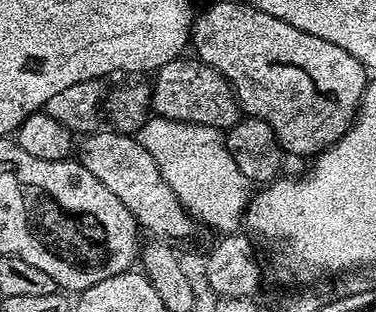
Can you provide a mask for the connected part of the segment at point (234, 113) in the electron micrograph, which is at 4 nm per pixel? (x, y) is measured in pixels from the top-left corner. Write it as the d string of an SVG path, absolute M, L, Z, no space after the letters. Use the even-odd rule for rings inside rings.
M179 58L160 66L151 87L151 107L159 116L176 122L196 123L225 131L242 116L239 102L232 86L216 69L210 68L200 59Z

